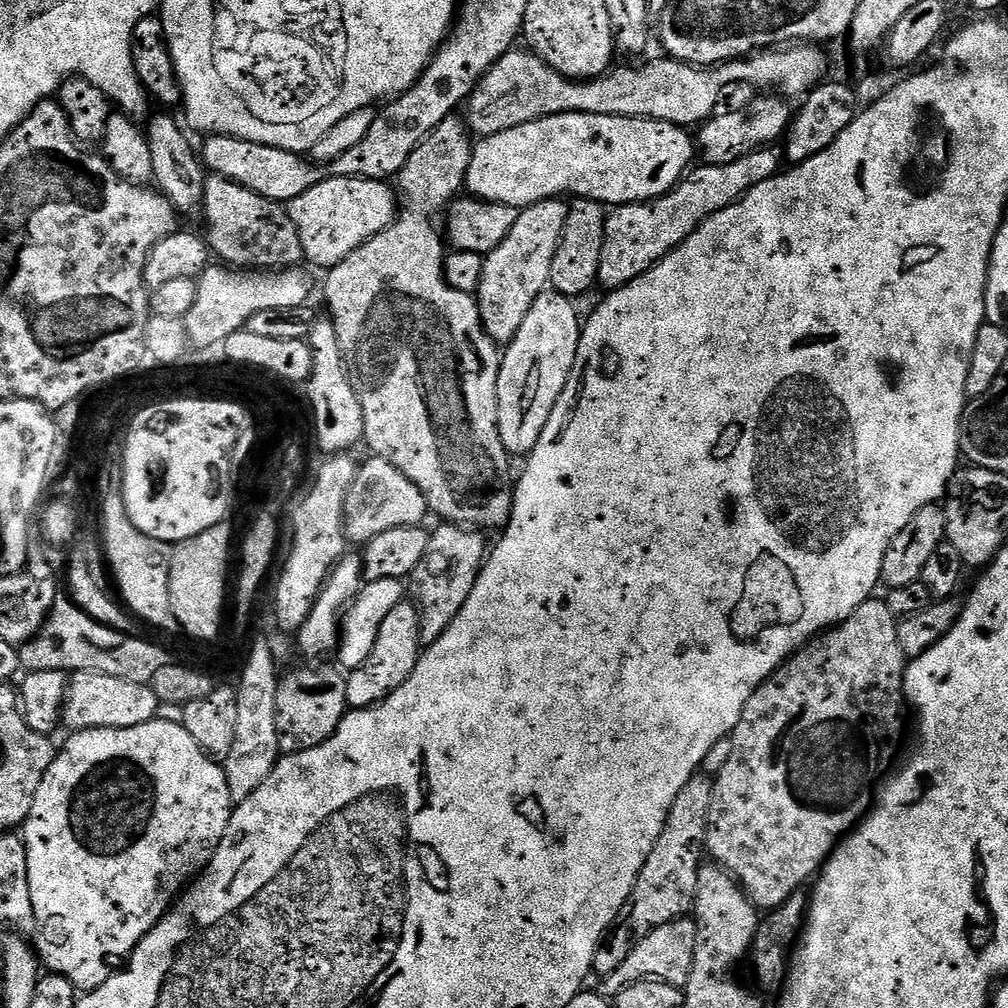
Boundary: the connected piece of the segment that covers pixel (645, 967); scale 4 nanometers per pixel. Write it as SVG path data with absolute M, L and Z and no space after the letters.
M692 918L671 920L658 926L650 935L642 939L630 950L626 962L609 976L603 977L602 992L605 997L615 998L624 988L637 984L640 980L661 980L683 990L688 984L690 972L694 966L694 948L698 946L698 930Z

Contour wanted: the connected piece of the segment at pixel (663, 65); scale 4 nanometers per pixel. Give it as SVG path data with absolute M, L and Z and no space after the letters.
M523 51L507 52L485 76L480 77L476 89L468 97L466 123L477 137L502 134L502 130L514 130L514 126L540 120L543 116L567 112L641 116L681 126L700 126L712 119L720 95L733 87L734 68L728 63L697 66L663 58L652 60L641 68L616 66L594 80L571 80L558 74L531 51Z

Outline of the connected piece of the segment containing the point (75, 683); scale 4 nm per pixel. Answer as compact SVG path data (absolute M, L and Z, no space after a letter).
M77 672L68 681L62 724L72 732L85 732L88 728L129 728L157 719L160 709L162 703L151 684L130 682L101 672Z

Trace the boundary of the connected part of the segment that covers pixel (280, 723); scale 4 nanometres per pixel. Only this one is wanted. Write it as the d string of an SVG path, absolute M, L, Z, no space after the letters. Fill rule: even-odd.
M339 667L296 668L281 679L276 699L276 725L280 735L280 751L301 752L326 742L340 729L345 712L349 711L346 698L348 685L345 673Z

